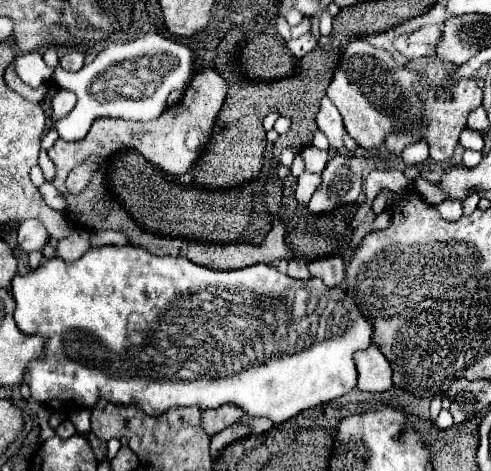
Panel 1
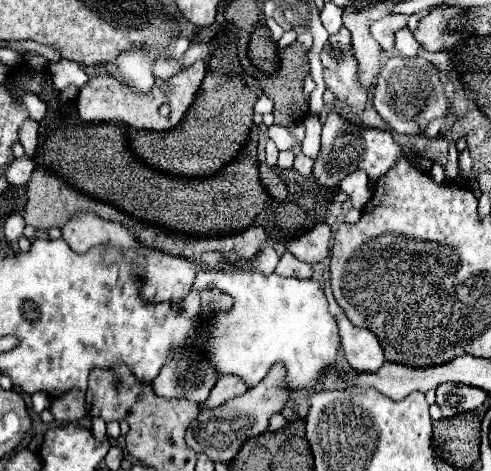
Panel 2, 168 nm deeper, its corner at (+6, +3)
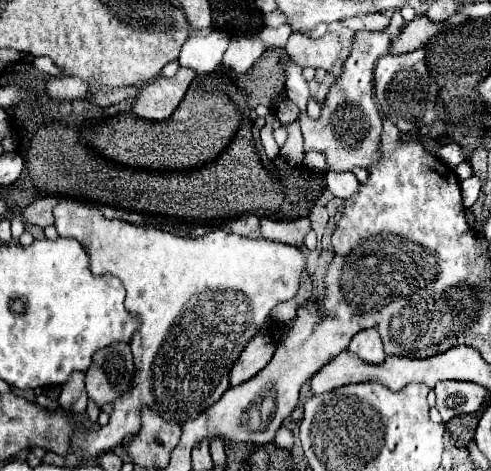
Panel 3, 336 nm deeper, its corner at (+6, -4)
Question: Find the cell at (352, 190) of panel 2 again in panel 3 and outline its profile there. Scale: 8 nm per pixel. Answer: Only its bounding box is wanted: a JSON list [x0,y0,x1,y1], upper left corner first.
[326,171,358,199]

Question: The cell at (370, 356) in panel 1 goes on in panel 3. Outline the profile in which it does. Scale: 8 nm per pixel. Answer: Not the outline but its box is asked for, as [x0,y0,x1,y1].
[348,329,386,363]

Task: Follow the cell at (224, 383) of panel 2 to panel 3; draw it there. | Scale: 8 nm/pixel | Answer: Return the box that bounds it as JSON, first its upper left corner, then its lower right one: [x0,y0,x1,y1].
[230,333,274,385]

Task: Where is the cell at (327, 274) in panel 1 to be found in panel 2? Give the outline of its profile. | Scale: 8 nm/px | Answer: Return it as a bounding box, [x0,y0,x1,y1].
[288,224,330,264]

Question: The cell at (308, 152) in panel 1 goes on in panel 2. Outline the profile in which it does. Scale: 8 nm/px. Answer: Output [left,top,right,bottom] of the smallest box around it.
[302,114,322,160]

